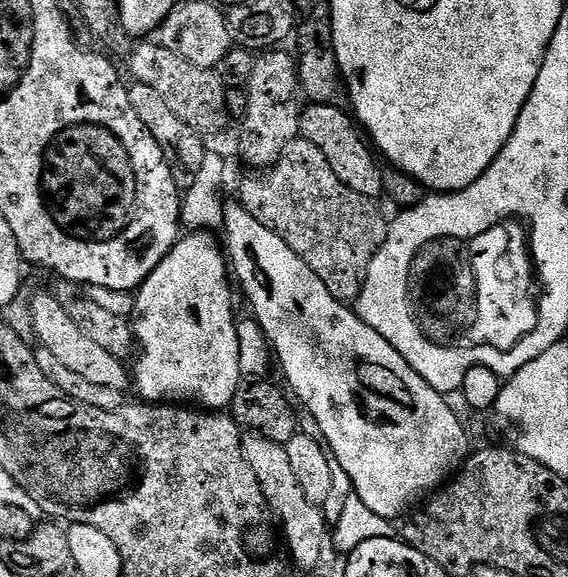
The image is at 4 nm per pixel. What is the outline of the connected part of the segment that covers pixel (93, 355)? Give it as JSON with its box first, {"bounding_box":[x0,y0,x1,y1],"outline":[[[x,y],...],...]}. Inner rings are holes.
{"bounding_box":[34,296,132,392],"outline":[[[42,296],[34,304],[34,320],[38,323],[38,336],[41,347],[47,348],[55,358],[64,362],[64,366],[69,366],[76,370],[82,378],[88,378],[88,382],[96,382],[96,386],[112,386],[112,390],[126,392],[131,387],[132,376],[126,373],[123,361],[119,357],[108,354],[104,346],[97,342],[92,342],[92,338],[82,332],[80,326],[64,310],[61,299],[55,296]]]}

